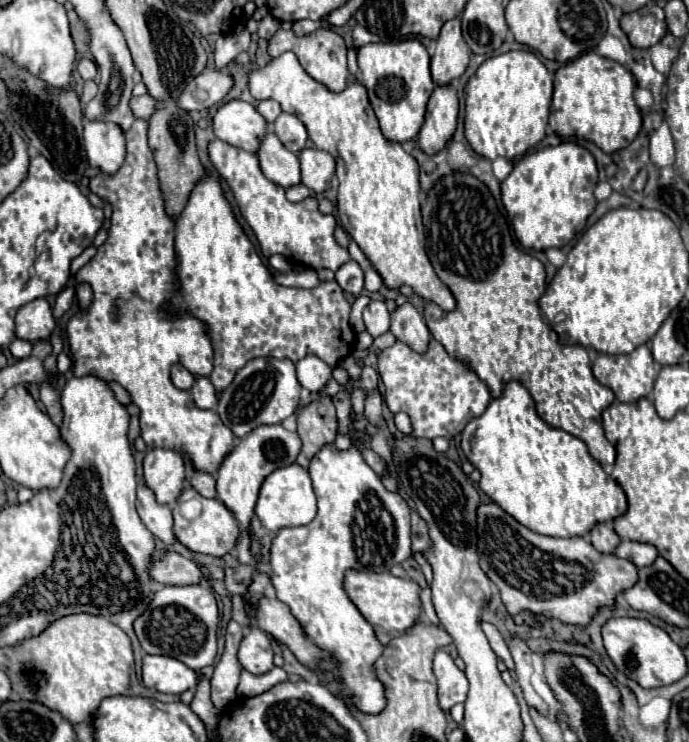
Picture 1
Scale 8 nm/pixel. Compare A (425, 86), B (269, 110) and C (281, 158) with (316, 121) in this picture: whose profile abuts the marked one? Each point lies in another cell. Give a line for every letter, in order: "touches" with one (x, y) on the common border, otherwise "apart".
A: touches (376, 116)
B: touches (272, 100)
C: apart

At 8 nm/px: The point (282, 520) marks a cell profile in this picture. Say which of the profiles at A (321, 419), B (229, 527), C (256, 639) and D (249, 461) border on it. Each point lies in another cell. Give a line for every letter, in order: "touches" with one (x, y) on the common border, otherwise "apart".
A: touches (301, 466)
B: apart
C: apart
D: touches (264, 480)

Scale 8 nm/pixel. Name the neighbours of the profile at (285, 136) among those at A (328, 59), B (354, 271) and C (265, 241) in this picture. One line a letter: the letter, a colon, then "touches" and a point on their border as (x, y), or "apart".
A: apart
B: apart
C: apart

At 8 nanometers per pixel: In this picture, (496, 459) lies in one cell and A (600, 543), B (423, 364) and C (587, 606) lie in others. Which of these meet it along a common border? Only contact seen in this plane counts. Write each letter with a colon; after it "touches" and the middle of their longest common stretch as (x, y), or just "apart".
A: touches (597, 524)
B: touches (477, 416)
C: touches (530, 528)

